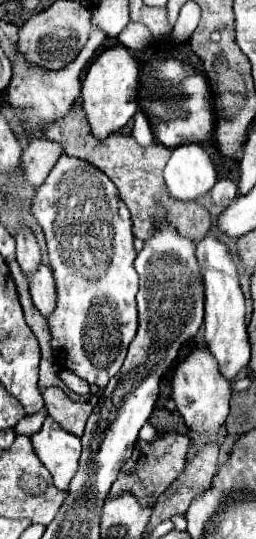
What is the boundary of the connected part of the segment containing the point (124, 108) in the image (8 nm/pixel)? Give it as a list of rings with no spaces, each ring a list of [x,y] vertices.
[[[122,43],[106,47],[88,67],[82,81],[82,107],[86,111],[92,133],[98,139],[120,131],[138,111],[138,59]]]

